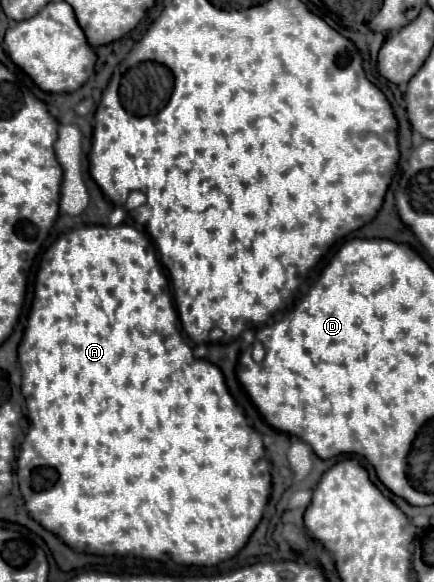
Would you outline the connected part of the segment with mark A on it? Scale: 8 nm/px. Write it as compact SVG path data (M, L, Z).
M120 224L116 228L84 225L56 240L44 252L34 282L34 300L28 316L28 326L18 346L22 394L26 400L30 428L18 450L16 478L24 508L30 518L34 518L76 552L94 556L132 554L146 560L172 560L184 566L216 566L218 562L232 558L248 542L250 534L258 526L270 496L270 462L266 460L262 436L246 424L246 416L234 404L224 384L222 372L214 364L196 360L192 356L192 348L184 342L184 336L178 328L176 310L166 292L166 284L168 280L156 258L154 244L130 224Z

